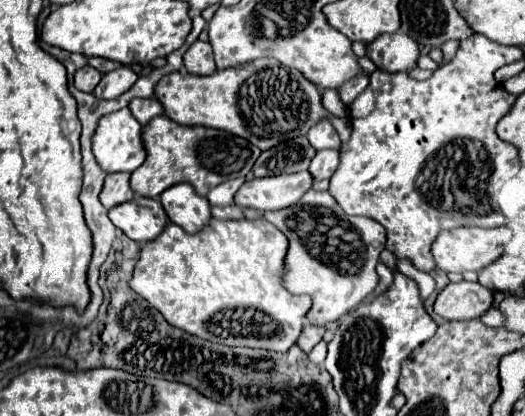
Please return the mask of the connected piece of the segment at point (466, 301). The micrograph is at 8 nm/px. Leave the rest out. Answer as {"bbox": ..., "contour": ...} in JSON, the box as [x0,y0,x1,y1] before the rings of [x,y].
{"bbox":[435,283,493,321],"contour":[[[449,283],[435,301],[435,313],[449,321],[481,317],[493,303],[493,293],[479,283]]]}

